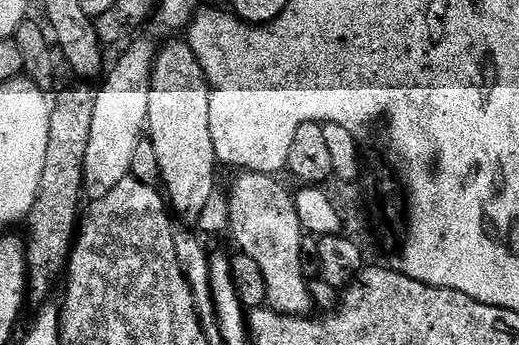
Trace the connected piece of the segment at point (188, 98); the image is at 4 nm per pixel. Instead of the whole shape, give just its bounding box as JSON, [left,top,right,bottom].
[147,42,219,220]

